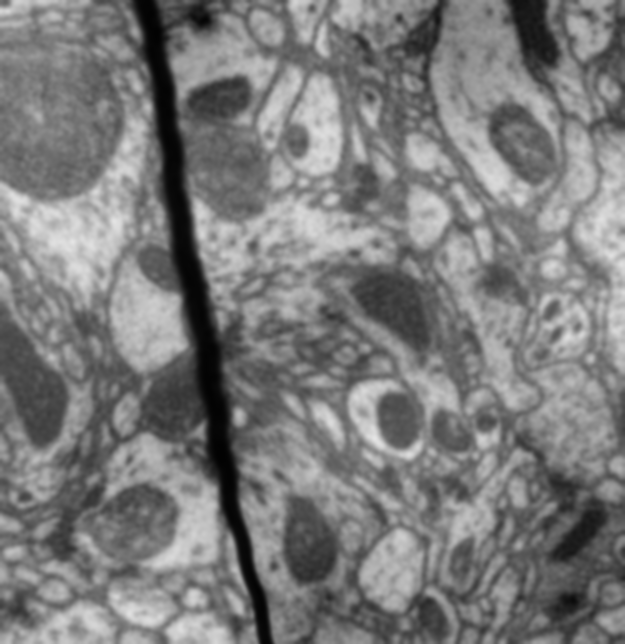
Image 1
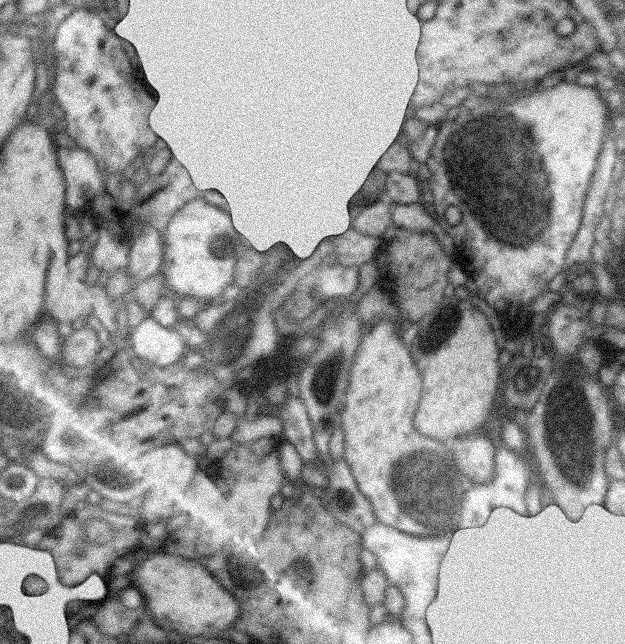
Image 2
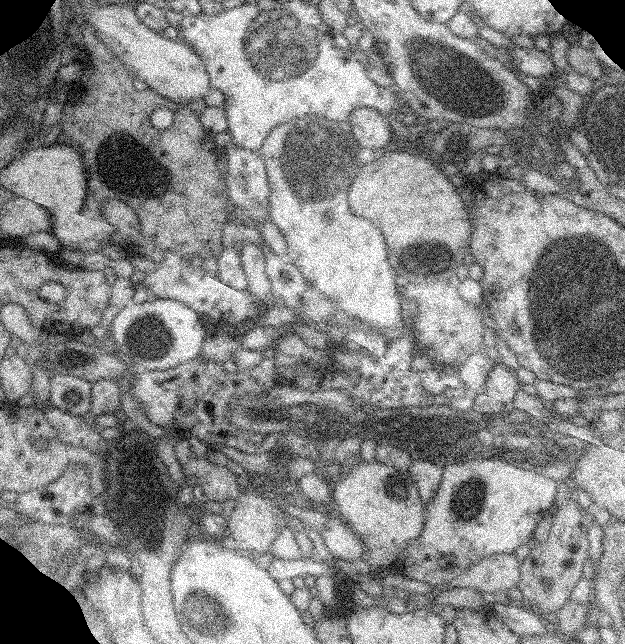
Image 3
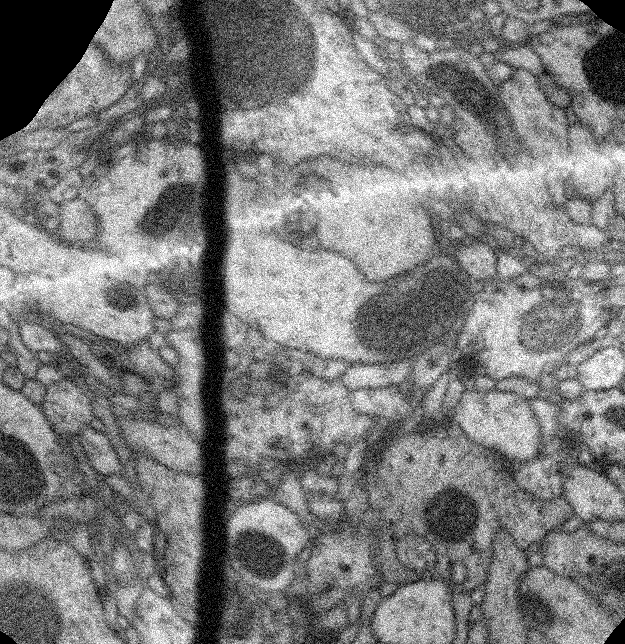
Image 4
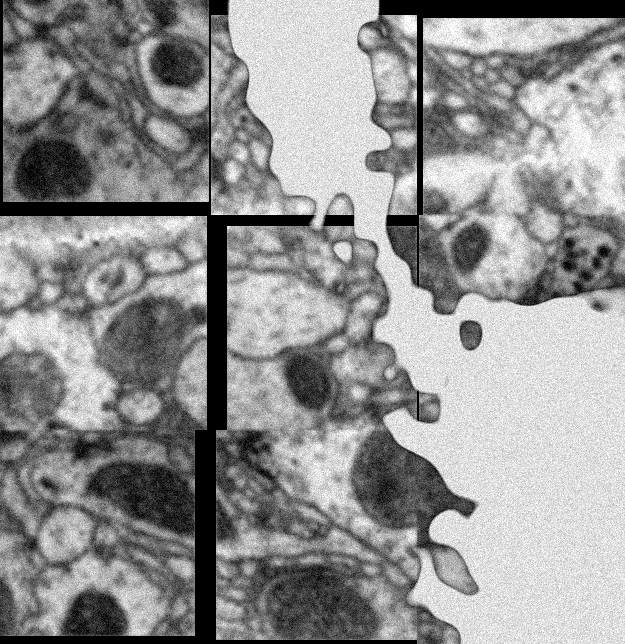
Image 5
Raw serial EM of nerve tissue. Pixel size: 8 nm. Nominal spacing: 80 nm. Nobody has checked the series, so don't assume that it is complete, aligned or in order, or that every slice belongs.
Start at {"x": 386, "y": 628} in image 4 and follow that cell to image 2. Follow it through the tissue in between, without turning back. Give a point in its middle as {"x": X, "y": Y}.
{"x": 182, "y": 597}

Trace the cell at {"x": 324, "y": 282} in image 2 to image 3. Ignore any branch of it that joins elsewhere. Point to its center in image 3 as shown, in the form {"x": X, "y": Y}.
{"x": 396, "y": 357}

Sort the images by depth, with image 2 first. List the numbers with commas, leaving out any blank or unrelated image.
2, 3, 5, 1, 4

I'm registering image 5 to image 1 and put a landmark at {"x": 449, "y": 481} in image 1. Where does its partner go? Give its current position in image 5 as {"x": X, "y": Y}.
{"x": 115, "y": 8}

